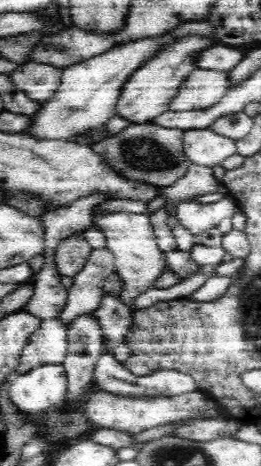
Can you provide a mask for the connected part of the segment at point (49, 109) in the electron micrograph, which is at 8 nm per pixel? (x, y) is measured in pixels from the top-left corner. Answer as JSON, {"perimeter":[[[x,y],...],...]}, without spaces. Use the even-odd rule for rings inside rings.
{"perimeter":[[[200,19],[197,22],[188,22],[168,31],[167,34],[154,38],[136,39],[114,46],[112,50],[93,56],[72,66],[63,68],[61,83],[58,90],[50,100],[44,103],[41,111],[33,115],[35,124],[30,131],[22,134],[34,138],[54,138],[54,140],[74,140],[80,133],[89,129],[102,127],[110,118],[115,116],[116,106],[123,85],[127,78],[152,53],[155,53],[164,43],[173,41],[186,33],[200,33],[200,35],[213,35],[214,27],[210,26],[209,19]]]}

